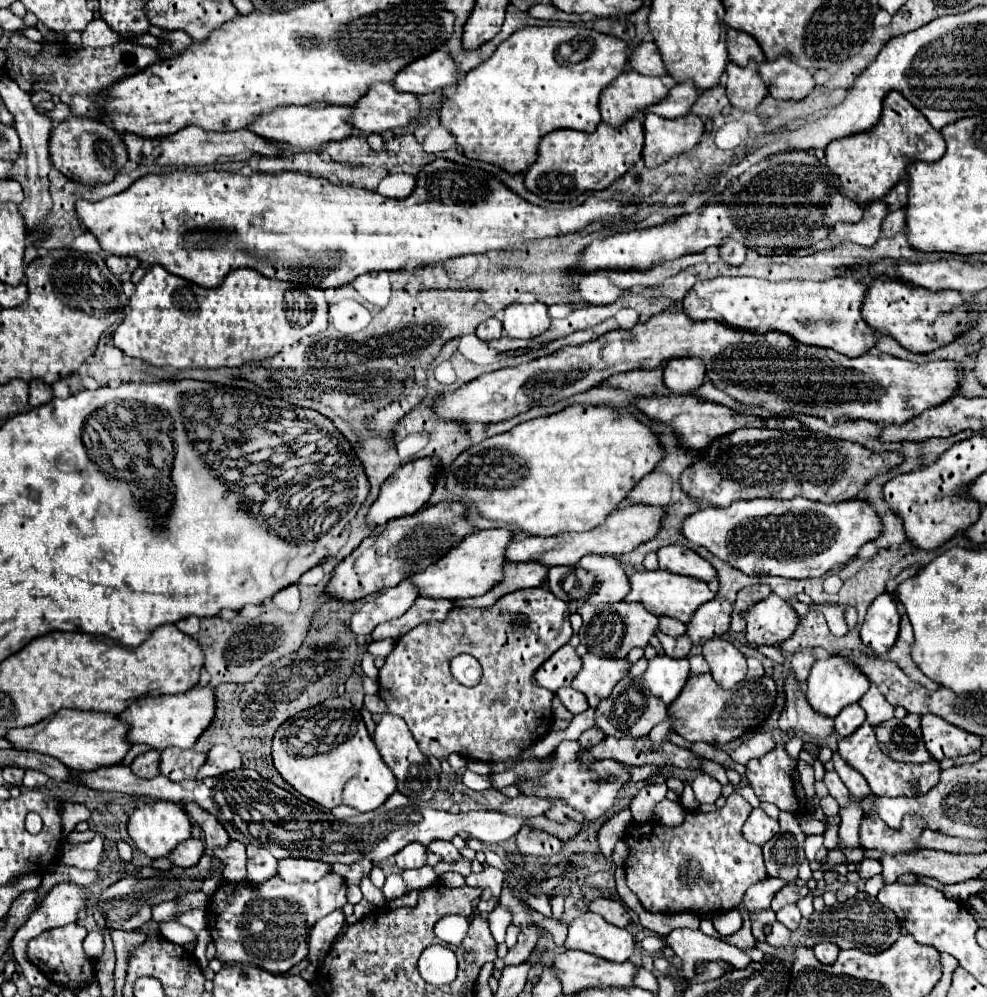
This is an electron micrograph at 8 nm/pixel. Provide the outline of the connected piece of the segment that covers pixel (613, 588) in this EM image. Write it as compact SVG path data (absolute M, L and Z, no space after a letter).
M585 555L575 567L581 567L595 575L595 589L589 597L579 599L577 607L583 603L611 603L621 601L629 593L629 581L615 557L601 557L601 555Z

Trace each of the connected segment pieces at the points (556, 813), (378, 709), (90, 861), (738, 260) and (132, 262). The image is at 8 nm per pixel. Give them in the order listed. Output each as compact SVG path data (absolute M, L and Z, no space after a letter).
M565 801L553 803L553 807L545 815L553 817L555 821L565 821L565 817L573 817L575 821L583 821L583 817L579 813L573 813L573 809L569 809L569 805L565 805Z
M365 695L365 707L371 713L385 713L387 711L385 701L381 701L381 697L377 697L377 695Z
M97 833L89 843L81 843L75 847L65 843L59 863L73 865L79 869L95 869L101 863L103 853L105 853L105 837L103 833Z
M725 239L725 245L719 247L719 255L721 259L727 263L727 265L741 265L745 261L745 253L747 253L747 247L739 241L733 241L733 239Z
M109 255L105 257L105 263L107 267L111 269L113 275L121 275L125 271L133 271L139 267L139 261L135 257L115 257L115 255Z

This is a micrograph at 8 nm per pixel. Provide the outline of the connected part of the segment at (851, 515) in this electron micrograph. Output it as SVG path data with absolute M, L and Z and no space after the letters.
M753 499L753 501L733 501L729 507L701 507L697 513L687 515L681 523L681 533L691 543L709 549L715 557L739 569L745 575L779 575L787 579L805 579L821 577L837 563L849 563L857 551L873 541L881 531L881 519L877 513L863 501L841 501L833 505L809 501L809 499Z

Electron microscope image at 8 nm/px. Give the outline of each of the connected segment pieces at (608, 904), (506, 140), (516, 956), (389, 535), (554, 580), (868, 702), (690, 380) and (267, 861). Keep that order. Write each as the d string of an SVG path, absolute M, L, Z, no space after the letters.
M599 897L599 899L589 903L589 911L599 913L607 923L613 923L617 927L627 927L631 921L627 909L619 901L613 901L613 899L601 899Z
M525 27L505 39L495 53L457 83L453 95L443 101L439 119L449 129L459 149L469 159L487 161L509 173L523 173L537 159L537 145L545 133L555 129L575 129L593 133L601 123L601 91L629 67L629 47L625 41L585 27Z
M537 925L521 927L521 933L517 937L517 945L515 945L513 951L507 953L505 965L519 965L519 963L527 961L527 957L533 951L535 943L539 941L539 931L541 931L541 927L537 927Z
M439 503L417 511L415 515L393 519L381 531L369 535L349 557L345 557L333 569L325 593L339 601L355 601L385 587L399 585L409 577L413 569L425 569L429 561L437 561L437 557L451 549L455 541L461 541L461 537L473 531L477 529L465 519L465 507L461 503Z
M549 567L549 575L547 575L547 587L559 597L559 599L565 599L565 601L569 601L569 597L563 593L563 589L561 589L561 579L567 575L567 573L571 573L575 567Z
M871 685L871 689L861 697L859 705L865 709L867 713L867 723L869 725L879 725L885 721L891 721L895 715L895 707L879 693L879 689L875 685Z
M685 357L685 361L669 361L663 371L663 383L675 395L693 393L705 381L705 369L701 369L701 361L693 361Z
M247 845L247 879L253 883L265 883L277 875L277 859L269 849L261 845Z

